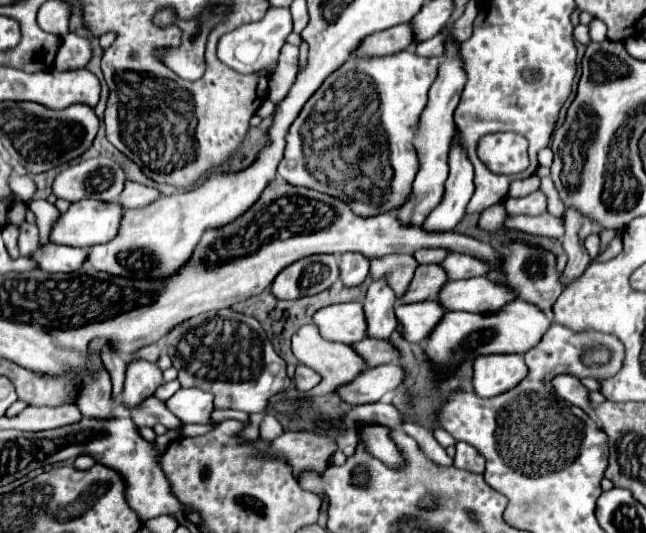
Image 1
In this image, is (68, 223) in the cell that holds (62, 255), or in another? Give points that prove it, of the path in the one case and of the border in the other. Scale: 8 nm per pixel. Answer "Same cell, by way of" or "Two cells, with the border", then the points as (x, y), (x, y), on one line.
Two cells, with the border (48, 243), (57, 243), (65, 246), (74, 246), (88, 249)

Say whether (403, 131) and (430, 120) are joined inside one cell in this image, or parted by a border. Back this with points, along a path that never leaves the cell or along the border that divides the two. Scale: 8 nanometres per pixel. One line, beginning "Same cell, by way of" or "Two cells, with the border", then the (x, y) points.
Two cells, with the border (418, 168), (420, 164), (414, 145), (414, 129), (421, 119), (423, 110), (427, 107), (427, 102), (429, 101), (428, 93), (435, 81)

